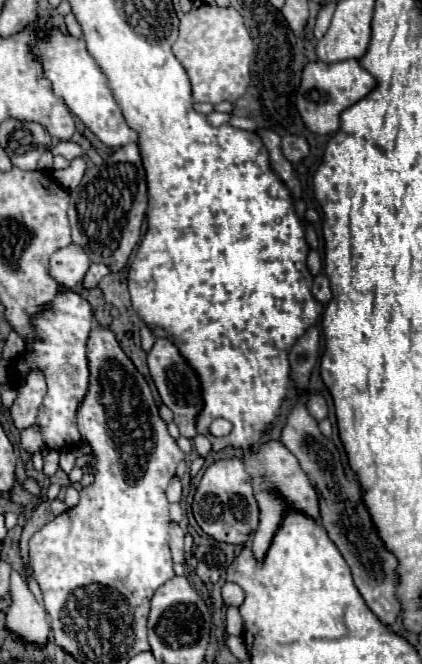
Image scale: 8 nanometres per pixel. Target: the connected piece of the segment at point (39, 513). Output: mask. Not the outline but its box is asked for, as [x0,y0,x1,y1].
[21,500,67,574]

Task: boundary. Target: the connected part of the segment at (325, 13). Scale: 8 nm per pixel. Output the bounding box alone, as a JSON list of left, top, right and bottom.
[313,3,336,40]

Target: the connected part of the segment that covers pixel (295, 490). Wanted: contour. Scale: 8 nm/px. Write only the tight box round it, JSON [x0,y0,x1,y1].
[245,440,319,562]

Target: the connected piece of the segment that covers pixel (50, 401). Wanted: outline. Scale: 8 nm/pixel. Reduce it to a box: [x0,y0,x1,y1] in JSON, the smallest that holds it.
[25,290,93,450]

